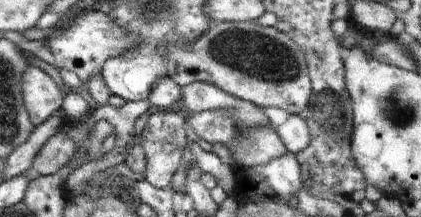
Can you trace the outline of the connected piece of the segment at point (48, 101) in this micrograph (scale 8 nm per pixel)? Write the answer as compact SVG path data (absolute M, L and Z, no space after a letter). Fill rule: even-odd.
M29 67L22 78L22 93L33 126L61 110L64 93L40 67Z

